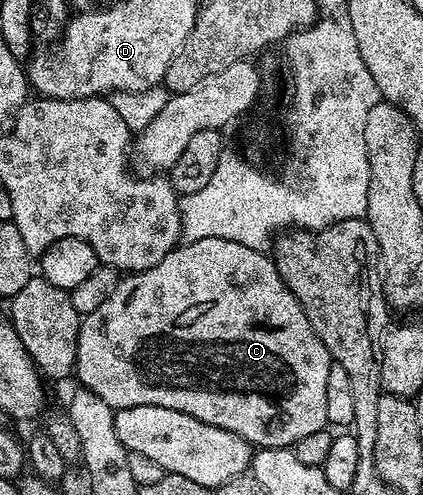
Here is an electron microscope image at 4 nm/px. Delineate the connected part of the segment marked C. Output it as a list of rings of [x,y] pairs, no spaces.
[[[198,239],[198,243],[177,245],[157,265],[144,270],[143,273],[121,276],[117,280],[114,291],[100,304],[98,311],[87,314],[81,320],[74,377],[75,380],[80,380],[79,384],[83,388],[98,395],[98,399],[102,399],[102,403],[106,403],[114,411],[143,405],[170,407],[170,411],[182,411],[194,419],[202,419],[202,423],[222,427],[236,437],[245,437],[248,444],[253,447],[286,449],[295,447],[298,439],[314,431],[322,431],[328,425],[326,379],[330,379],[330,367],[333,363],[322,339],[318,339],[314,327],[310,327],[310,319],[306,319],[306,311],[302,311],[298,299],[294,299],[294,295],[278,275],[276,262],[267,252],[242,247],[242,243],[234,243],[226,239]]]

